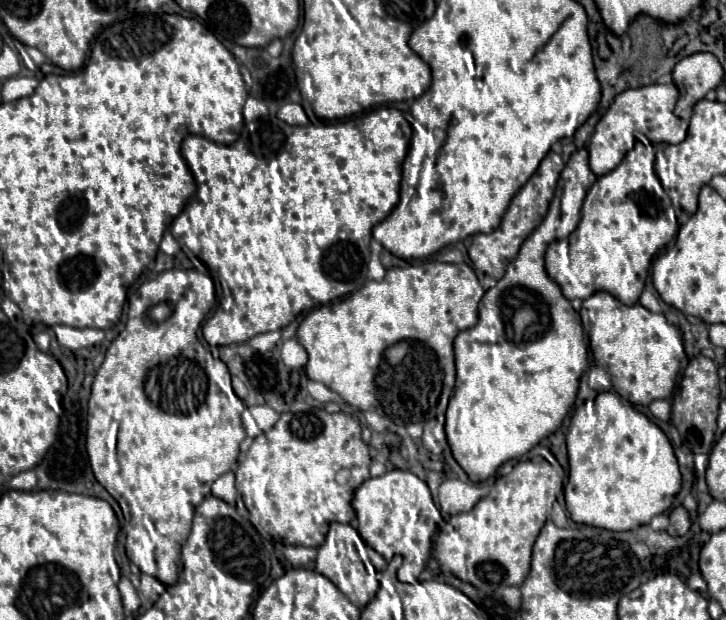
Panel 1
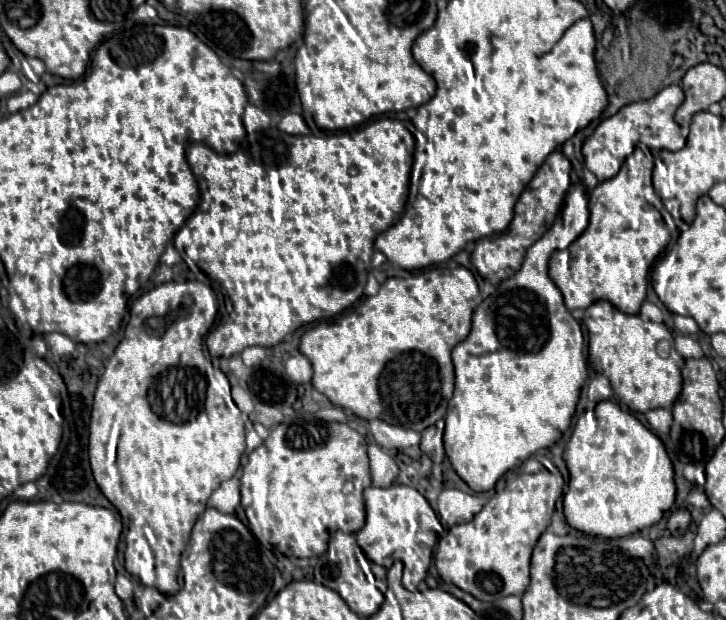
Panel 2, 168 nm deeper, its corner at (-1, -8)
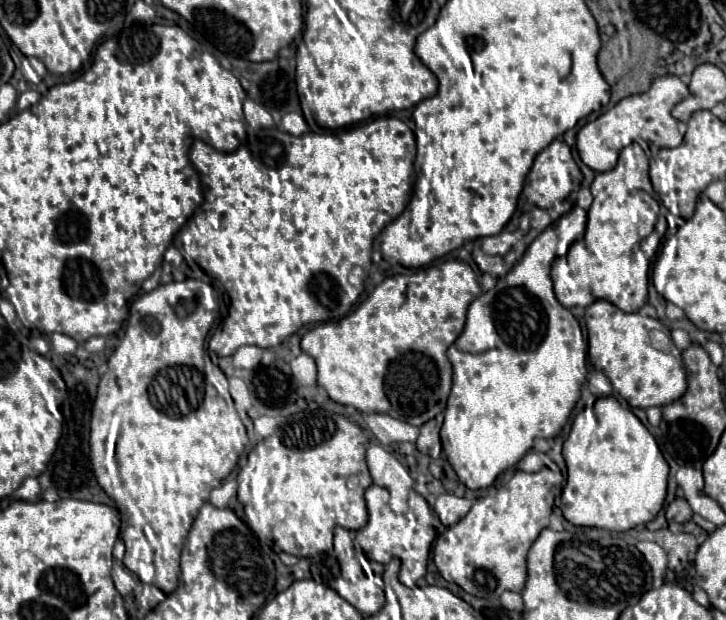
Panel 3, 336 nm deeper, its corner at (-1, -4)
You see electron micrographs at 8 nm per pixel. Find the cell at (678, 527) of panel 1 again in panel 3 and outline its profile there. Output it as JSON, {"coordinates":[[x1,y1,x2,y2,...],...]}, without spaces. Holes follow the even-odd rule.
{"coordinates":[[677,498,677,500,673,500,669,506,667,506,667,520,669,522,679,522,679,524,683,524,683,522,689,522,691,518,693,518,693,510,691,510,691,506,687,504,687,500,683,500,683,498]]}

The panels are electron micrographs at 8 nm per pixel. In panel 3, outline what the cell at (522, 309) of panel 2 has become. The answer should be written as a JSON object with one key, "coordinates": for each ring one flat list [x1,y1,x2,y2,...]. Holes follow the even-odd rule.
{"coordinates":[[573,206,571,212,561,216,547,230,543,230,531,242,531,246,513,266,513,270,507,276,499,278,493,290,481,294,471,302,465,330,455,340,457,348,461,350,451,346,447,352,453,364,453,388,443,412,440,438,449,464,457,472,459,480,471,490,489,488,503,470,515,466,523,458,523,454,531,450,535,438,557,436,567,424,575,402,579,400,581,384,587,377,587,343,577,318,555,298,549,270,553,260,565,256,569,246,581,240,581,236,585,234,585,224,587,212,581,206]]}

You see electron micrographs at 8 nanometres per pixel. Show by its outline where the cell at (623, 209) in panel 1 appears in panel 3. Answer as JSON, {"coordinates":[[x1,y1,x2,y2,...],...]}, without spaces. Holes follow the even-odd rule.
{"coordinates":[[631,144,621,152,617,166,609,172,601,172,595,176,591,184,593,204,587,212,587,230,577,250,567,252,567,264,571,280,555,280,555,296,557,300,567,306,589,306,599,298,609,300,623,312,637,312,647,302,647,288,649,288,649,269,659,248,659,240,647,240,655,230,657,216,659,216,659,202,653,192,649,180,649,158,639,144]]}

